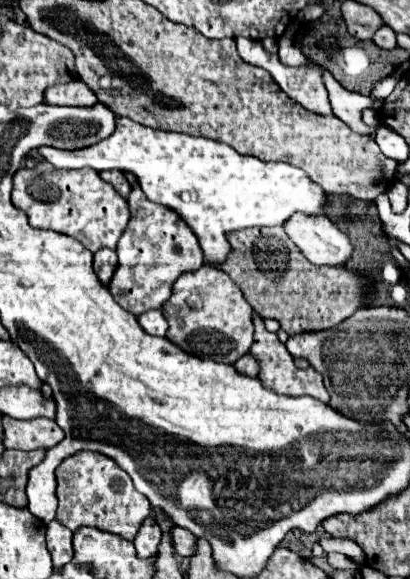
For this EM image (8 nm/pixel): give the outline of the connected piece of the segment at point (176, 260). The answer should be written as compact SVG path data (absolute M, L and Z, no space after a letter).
M140 186L132 188L128 204L130 222L118 240L118 268L108 288L124 310L140 316L152 308L162 308L162 304L172 294L172 284L176 278L182 272L194 272L204 264L204 252L188 224L184 224L184 220L174 210L146 200L146 194Z

